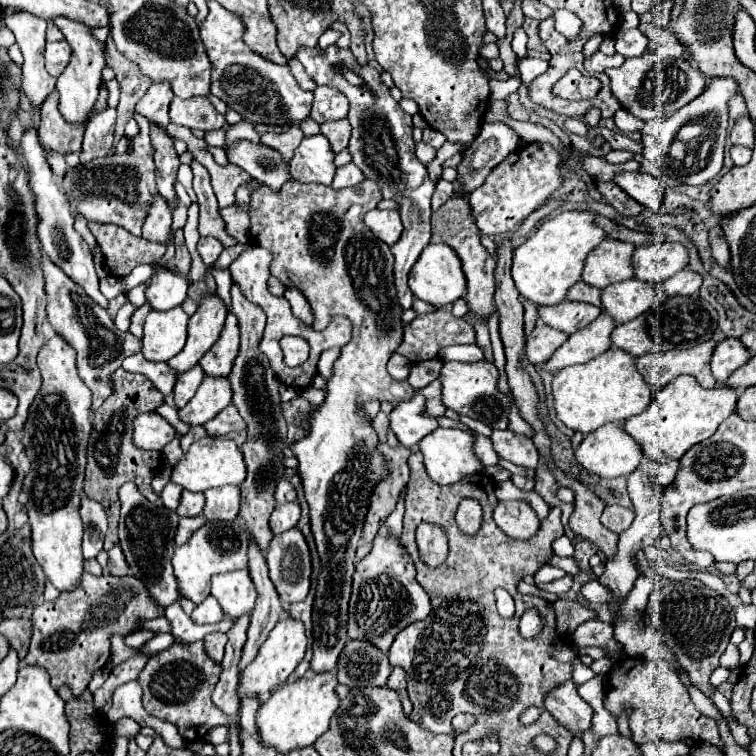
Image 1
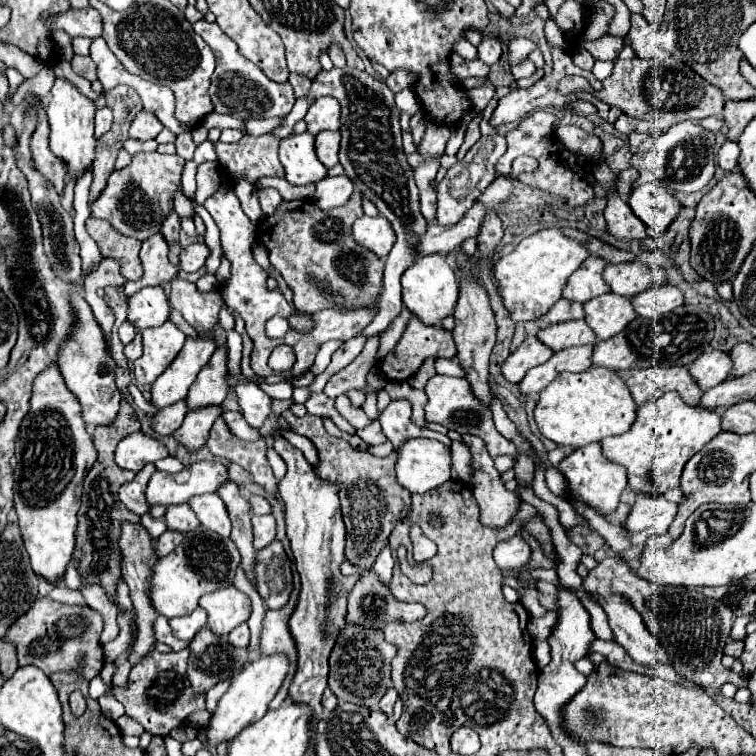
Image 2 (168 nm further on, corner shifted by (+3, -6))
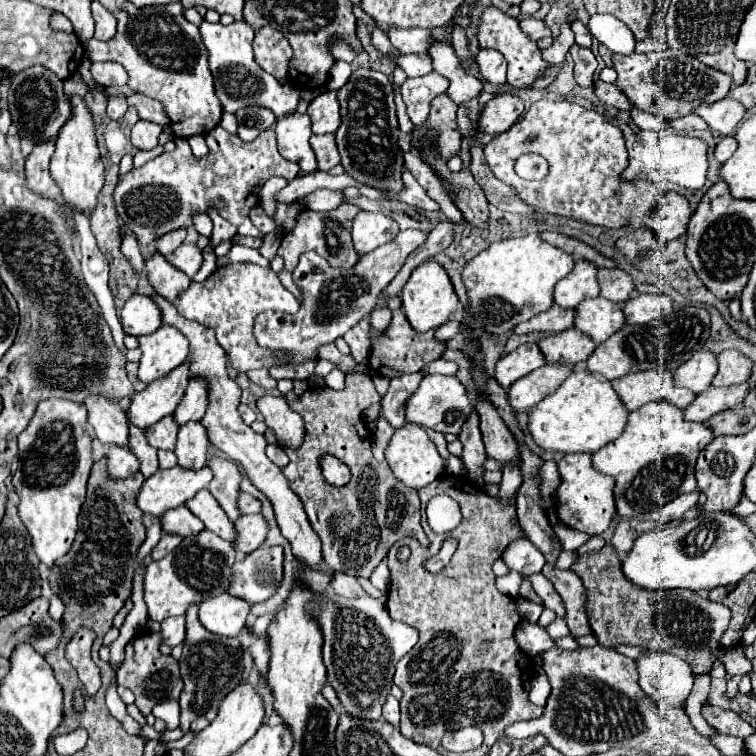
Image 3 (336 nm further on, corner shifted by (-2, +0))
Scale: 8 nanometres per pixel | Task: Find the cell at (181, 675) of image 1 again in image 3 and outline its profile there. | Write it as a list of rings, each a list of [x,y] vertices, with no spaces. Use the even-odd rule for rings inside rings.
[[[142,633],[136,639],[132,639],[126,647],[126,657],[116,675],[118,685],[128,687],[136,695],[136,707],[140,709],[144,717],[150,715],[156,703],[162,703],[166,699],[180,699],[180,693],[184,689],[184,681],[180,675],[180,663],[174,657],[164,655],[160,651],[160,645],[162,645],[160,633]]]

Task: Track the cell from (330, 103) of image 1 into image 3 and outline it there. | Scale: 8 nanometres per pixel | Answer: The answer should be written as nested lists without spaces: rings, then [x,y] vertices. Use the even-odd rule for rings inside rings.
[[[336,91],[320,93],[310,105],[308,115],[312,119],[312,131],[316,135],[322,133],[336,133],[340,127],[340,103],[336,99]]]

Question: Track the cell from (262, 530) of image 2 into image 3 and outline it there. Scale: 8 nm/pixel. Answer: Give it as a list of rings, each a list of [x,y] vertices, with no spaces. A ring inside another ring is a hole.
[[[262,513],[242,515],[242,519],[236,523],[236,531],[238,531],[238,539],[236,539],[234,547],[238,551],[252,553],[254,549],[258,549],[264,543],[264,539],[268,535],[268,521],[264,519]]]

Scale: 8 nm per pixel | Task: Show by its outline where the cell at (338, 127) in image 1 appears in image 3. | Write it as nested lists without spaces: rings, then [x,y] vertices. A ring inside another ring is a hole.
[[[334,133],[312,135],[310,143],[312,143],[312,149],[316,153],[320,171],[330,171],[334,165],[340,163],[340,155],[338,155],[338,147],[336,147],[336,141],[334,141]]]

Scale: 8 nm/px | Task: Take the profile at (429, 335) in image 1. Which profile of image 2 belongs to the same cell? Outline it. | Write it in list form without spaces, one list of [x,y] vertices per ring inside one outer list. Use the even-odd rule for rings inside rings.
[[[411,317],[407,321],[407,327],[405,327],[405,333],[403,337],[399,339],[399,343],[395,345],[395,349],[391,353],[387,353],[387,357],[383,357],[379,361],[379,369],[381,373],[391,379],[391,381],[407,381],[409,377],[413,377],[417,373],[417,369],[421,367],[421,363],[435,355],[435,357],[455,357],[457,349],[455,349],[455,343],[453,343],[453,337],[449,331],[441,329],[441,327],[427,327],[427,325],[421,325],[421,321],[417,317]]]

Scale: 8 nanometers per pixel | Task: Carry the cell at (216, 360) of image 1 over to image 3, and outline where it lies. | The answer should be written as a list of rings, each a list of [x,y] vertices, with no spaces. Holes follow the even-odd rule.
[[[192,377],[184,399],[174,411],[174,419],[180,425],[188,421],[198,421],[204,417],[206,409],[208,409],[208,383],[202,377]]]

